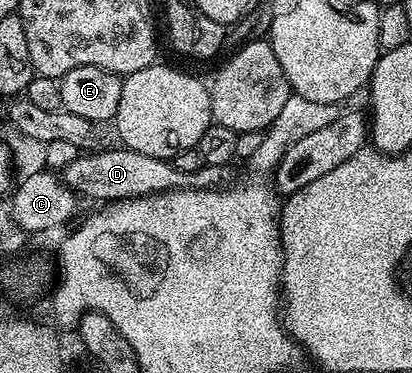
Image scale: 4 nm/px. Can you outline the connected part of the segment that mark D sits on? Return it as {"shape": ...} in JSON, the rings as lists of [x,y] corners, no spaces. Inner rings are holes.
{"shape":[[[124,147],[107,149],[102,151],[89,151],[79,155],[73,162],[67,163],[63,170],[63,180],[67,187],[74,189],[74,192],[82,198],[90,197],[97,203],[112,203],[115,201],[126,201],[132,197],[149,197],[152,193],[169,193],[172,189],[215,189],[222,184],[226,170],[219,165],[205,165],[199,171],[179,171],[172,160],[163,157],[152,157],[151,155],[139,155],[139,151],[131,151]]]}

